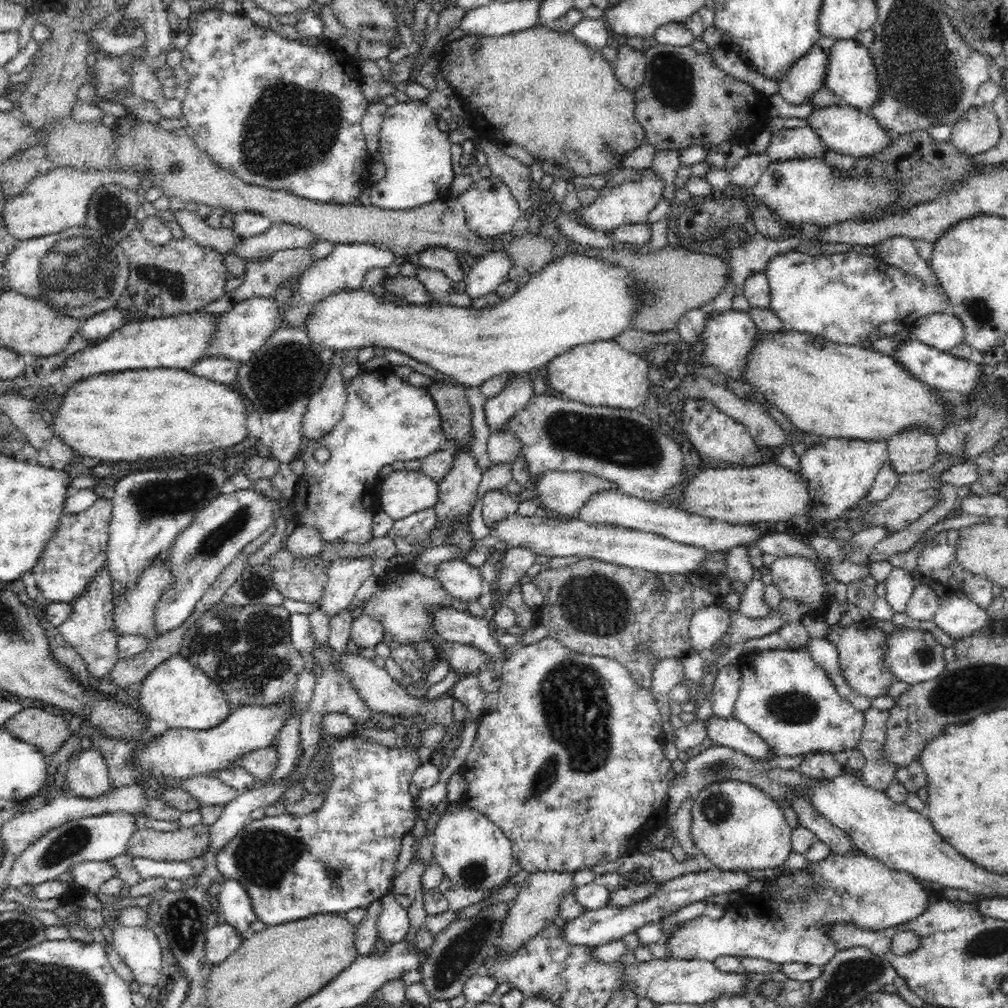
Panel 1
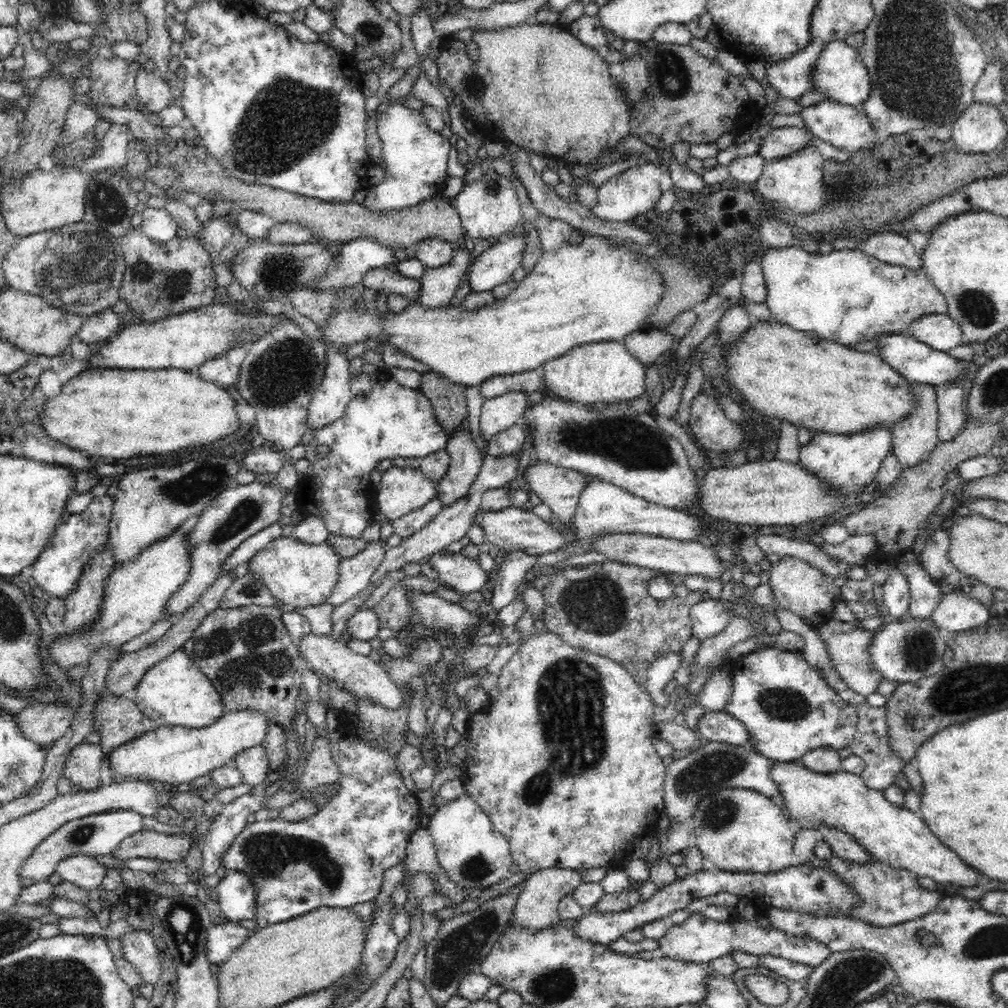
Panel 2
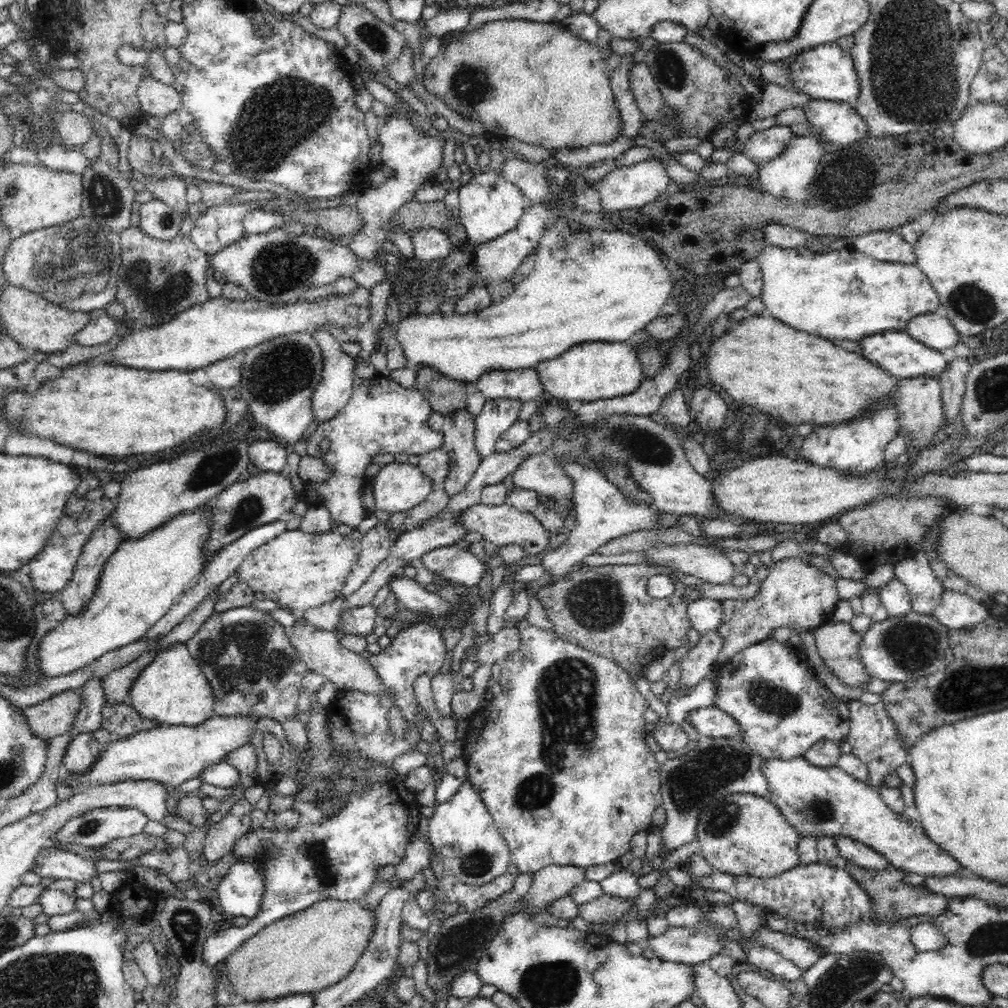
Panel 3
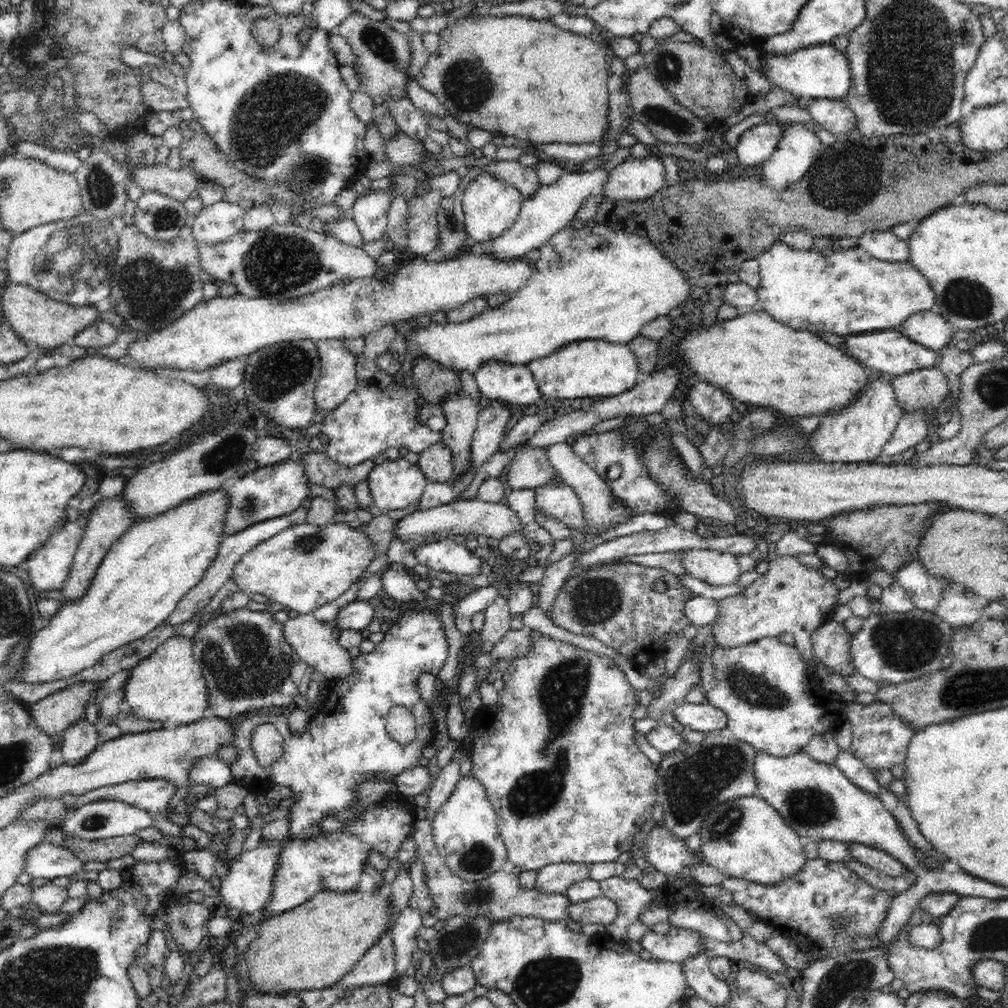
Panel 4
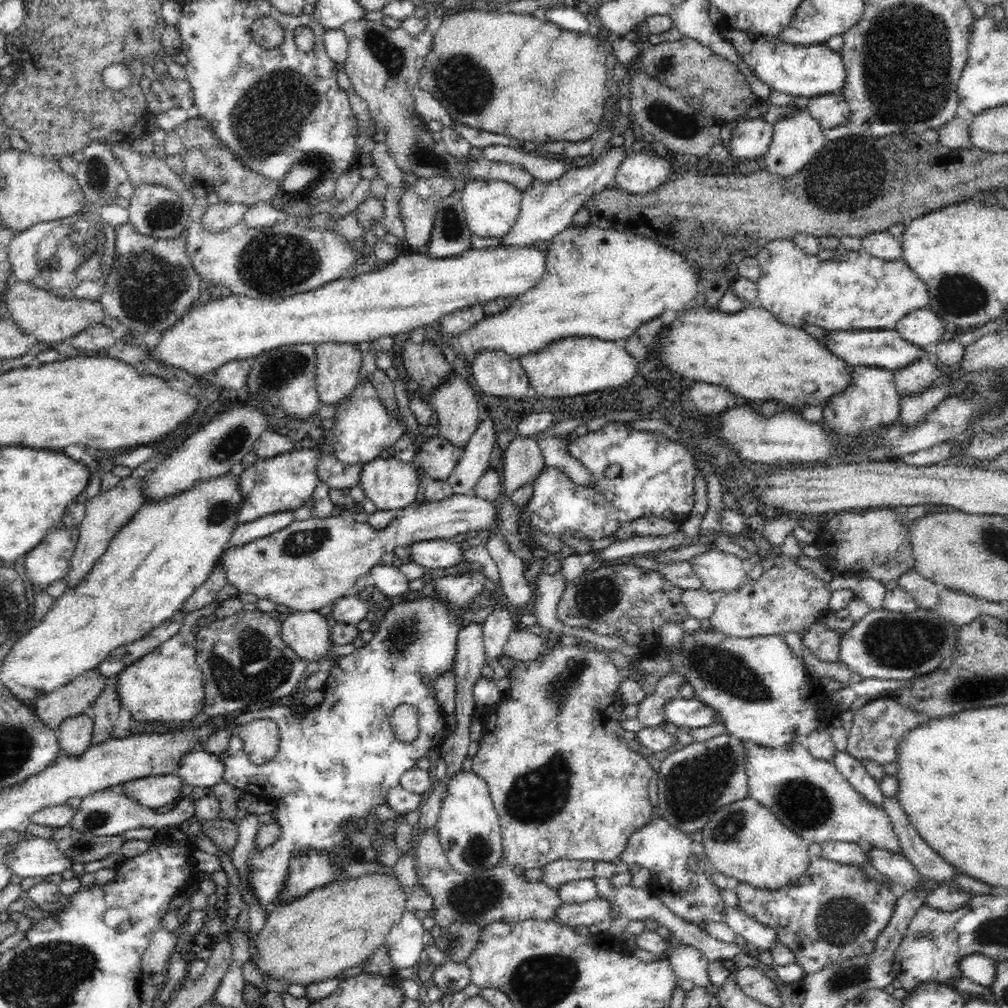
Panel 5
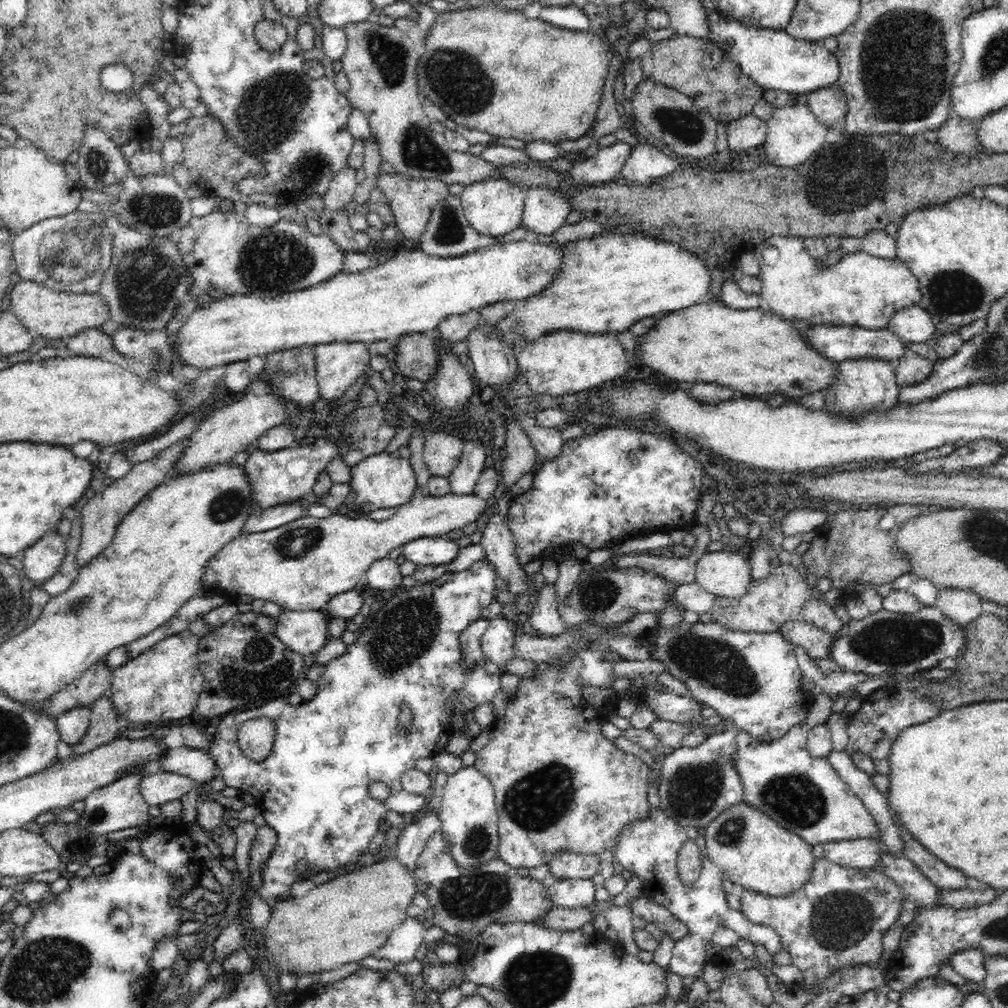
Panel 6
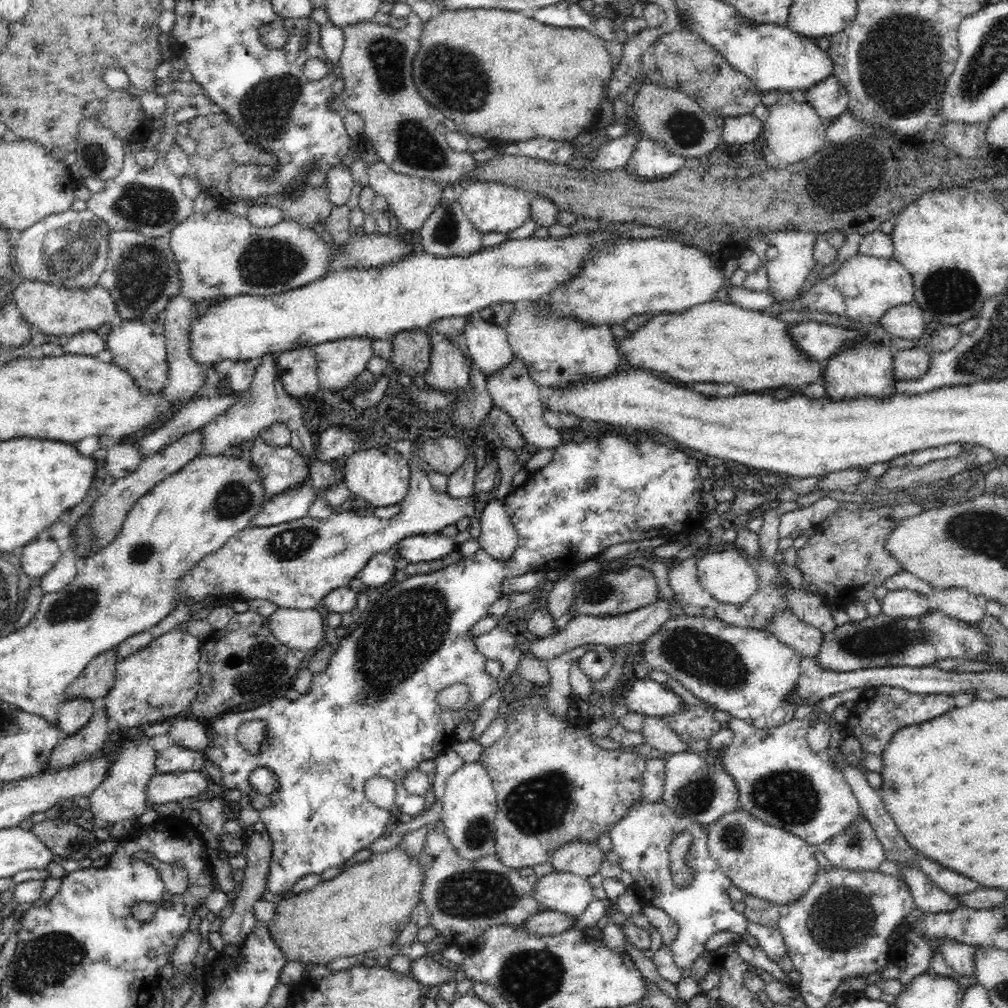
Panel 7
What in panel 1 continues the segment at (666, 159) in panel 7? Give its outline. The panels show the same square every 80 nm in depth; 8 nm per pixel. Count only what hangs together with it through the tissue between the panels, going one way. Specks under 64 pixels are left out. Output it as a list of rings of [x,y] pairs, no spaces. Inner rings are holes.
[[[652,167],[639,170],[637,173],[637,180],[634,182],[600,189],[598,198],[592,204],[579,208],[582,220],[576,220],[576,222],[588,229],[600,231],[604,235],[612,234],[618,227],[647,223],[650,211],[660,202],[666,184],[660,175],[652,170]]]

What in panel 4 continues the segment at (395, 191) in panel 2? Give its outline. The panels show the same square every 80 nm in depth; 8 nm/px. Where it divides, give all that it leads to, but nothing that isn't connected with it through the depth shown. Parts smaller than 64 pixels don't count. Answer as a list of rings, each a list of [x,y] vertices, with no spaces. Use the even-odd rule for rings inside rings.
[[[400,132],[396,138],[385,140],[385,153],[390,156],[389,162],[394,162],[398,166],[414,166],[429,162],[424,160],[428,158],[428,154],[424,154],[424,146],[420,142],[414,142],[412,138],[404,132]],[[370,190],[359,196],[352,207],[352,215],[362,233],[362,247],[378,240],[387,227],[388,208],[392,202],[392,192]]]

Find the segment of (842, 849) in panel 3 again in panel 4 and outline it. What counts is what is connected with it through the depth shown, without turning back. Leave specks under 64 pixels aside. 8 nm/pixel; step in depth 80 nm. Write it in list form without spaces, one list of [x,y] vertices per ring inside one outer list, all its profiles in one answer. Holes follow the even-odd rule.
[[[846,842],[850,847],[850,853],[852,858],[882,874],[888,874],[893,878],[904,878],[906,877],[908,867],[902,866],[902,863],[890,856],[890,854],[879,851],[877,848],[860,844],[858,842]]]

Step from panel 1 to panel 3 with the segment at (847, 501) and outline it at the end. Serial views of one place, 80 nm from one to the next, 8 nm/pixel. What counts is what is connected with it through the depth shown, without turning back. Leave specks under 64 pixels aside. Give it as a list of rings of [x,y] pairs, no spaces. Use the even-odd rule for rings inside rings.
[[[890,398],[878,408],[878,411],[850,425],[816,427],[810,435],[805,437],[804,445],[800,450],[801,459],[813,466],[837,470],[844,479],[849,477],[858,480],[864,479],[884,461],[883,454],[886,452],[888,444],[899,432],[899,415],[895,404],[896,399]]]

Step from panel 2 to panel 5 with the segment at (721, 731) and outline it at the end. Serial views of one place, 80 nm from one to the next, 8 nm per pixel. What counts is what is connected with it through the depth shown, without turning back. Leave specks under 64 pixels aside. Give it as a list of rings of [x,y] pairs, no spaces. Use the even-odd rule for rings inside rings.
[[[678,697],[664,704],[665,720],[676,726],[688,729],[710,726],[712,722],[720,722],[719,714],[711,707],[705,706],[697,699],[686,700]]]

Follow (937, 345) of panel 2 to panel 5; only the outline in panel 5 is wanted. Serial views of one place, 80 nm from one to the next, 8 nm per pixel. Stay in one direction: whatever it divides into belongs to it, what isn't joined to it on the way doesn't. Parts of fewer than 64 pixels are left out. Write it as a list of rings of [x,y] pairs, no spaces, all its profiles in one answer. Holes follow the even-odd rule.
[[[929,308],[909,312],[899,320],[894,330],[901,333],[904,340],[924,349],[933,349],[942,342],[942,334],[945,331],[944,322]]]

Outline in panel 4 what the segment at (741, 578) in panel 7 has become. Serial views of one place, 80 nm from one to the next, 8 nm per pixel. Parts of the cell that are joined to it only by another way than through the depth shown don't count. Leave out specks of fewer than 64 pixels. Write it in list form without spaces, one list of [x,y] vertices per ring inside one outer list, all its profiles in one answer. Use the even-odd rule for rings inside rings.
[[[685,549],[682,553],[682,567],[690,576],[706,584],[728,586],[738,582],[742,570],[737,558],[726,552],[712,549]]]

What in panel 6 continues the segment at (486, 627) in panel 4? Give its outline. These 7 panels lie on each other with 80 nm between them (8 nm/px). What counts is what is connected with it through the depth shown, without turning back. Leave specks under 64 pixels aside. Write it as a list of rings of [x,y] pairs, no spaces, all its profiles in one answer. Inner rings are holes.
[[[500,613],[488,622],[488,628],[481,638],[481,652],[484,660],[493,662],[505,670],[506,663],[513,662],[514,638],[516,633],[511,629],[512,623],[506,621]]]

